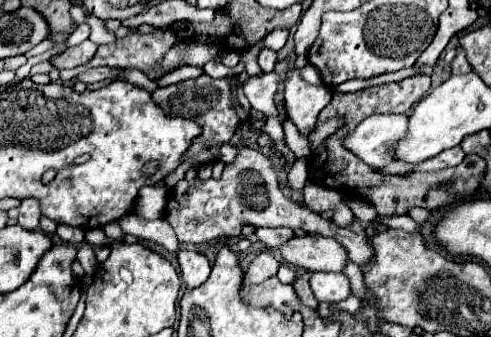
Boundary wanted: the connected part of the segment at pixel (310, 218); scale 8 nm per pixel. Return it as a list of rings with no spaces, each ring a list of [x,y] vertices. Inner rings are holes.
[[[239,147],[237,159],[225,167],[223,177],[219,181],[207,179],[203,183],[197,183],[193,179],[191,183],[187,181],[177,183],[177,187],[173,187],[168,192],[165,219],[171,223],[181,243],[207,243],[217,237],[235,237],[241,235],[243,225],[253,225],[253,227],[283,225],[291,229],[301,227],[307,233],[317,233],[323,237],[337,239],[345,247],[349,259],[355,261],[359,267],[371,261],[371,247],[367,245],[365,237],[359,237],[351,229],[337,227],[333,221],[323,219],[319,213],[313,213],[311,209],[287,199],[279,189],[273,161],[261,151],[249,147]]]

